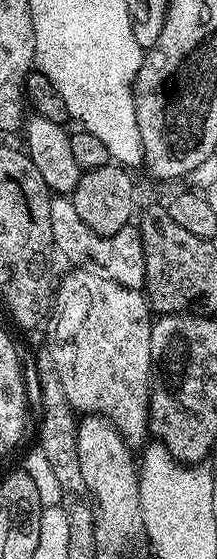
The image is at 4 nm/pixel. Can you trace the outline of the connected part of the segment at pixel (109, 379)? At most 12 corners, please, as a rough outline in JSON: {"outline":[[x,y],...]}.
{"outline":[[71,268],[45,353],[80,415],[149,438],[142,289]]}

